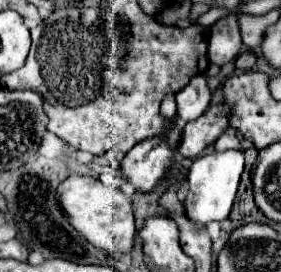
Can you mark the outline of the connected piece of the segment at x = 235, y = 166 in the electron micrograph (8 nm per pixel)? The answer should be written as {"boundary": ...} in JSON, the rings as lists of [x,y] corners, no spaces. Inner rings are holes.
{"boundary":[[[207,150],[203,156],[195,158],[189,170],[189,194],[185,198],[185,212],[191,220],[207,224],[211,220],[225,220],[231,212],[239,178],[243,172],[243,152],[239,150]]]}

